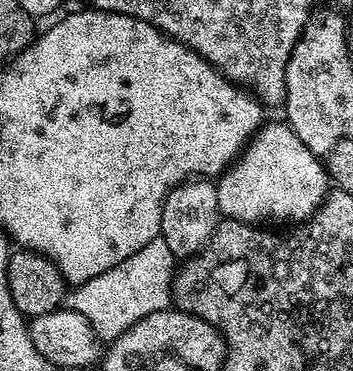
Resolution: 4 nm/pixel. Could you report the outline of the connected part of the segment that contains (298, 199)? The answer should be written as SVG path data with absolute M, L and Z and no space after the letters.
M279 120L279 122L268 121L266 124L259 127L259 131L251 137L251 141L243 147L238 158L223 171L222 174L218 175L217 178L217 204L219 205L219 213L223 218L232 218L238 222L249 222L252 224L267 224L272 218L275 222L295 222L291 224L302 224L307 219L312 218L315 215L315 209L321 205L323 199L327 197L329 193L329 179L324 166L321 161L320 155L309 152L309 148L305 148L305 144L301 144L301 140L297 140L297 136L292 132L290 126L287 125L286 121Z

